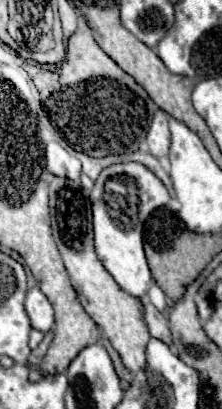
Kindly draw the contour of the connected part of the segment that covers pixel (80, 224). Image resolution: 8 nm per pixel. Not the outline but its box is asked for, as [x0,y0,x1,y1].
[50,177,150,373]

